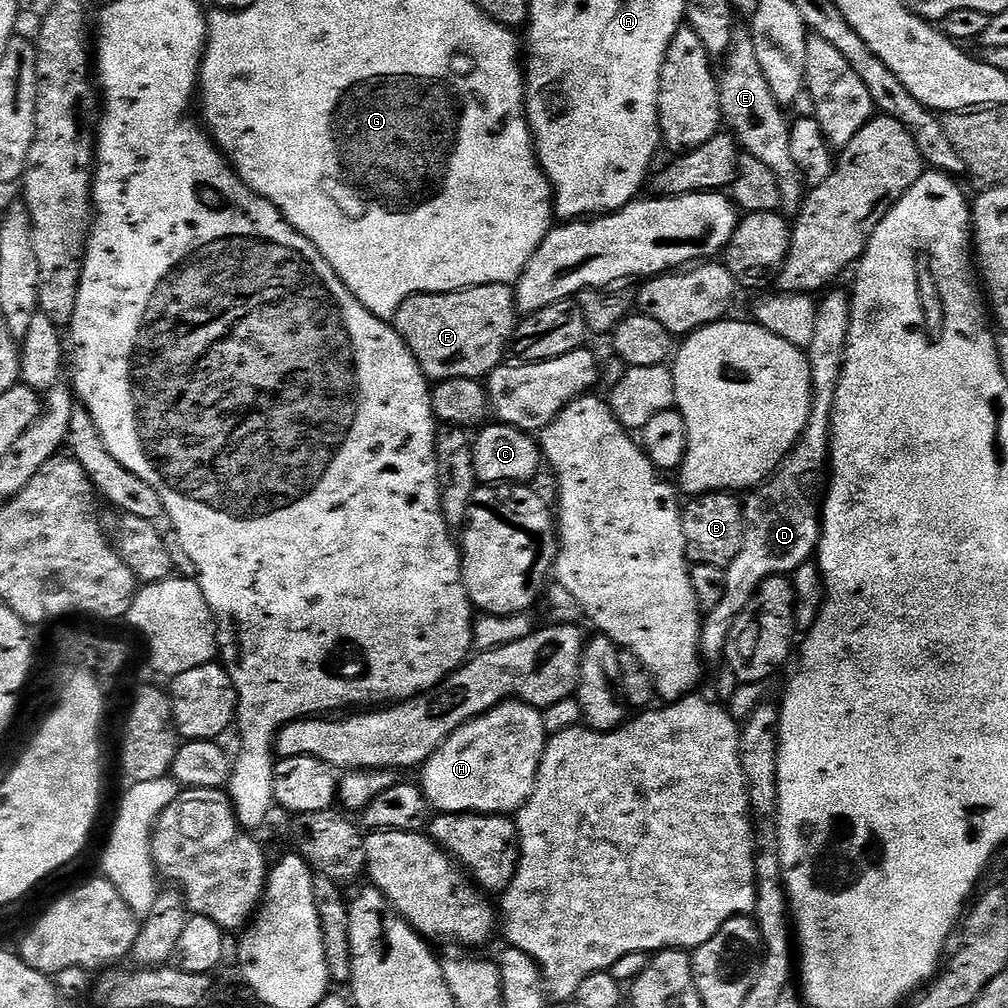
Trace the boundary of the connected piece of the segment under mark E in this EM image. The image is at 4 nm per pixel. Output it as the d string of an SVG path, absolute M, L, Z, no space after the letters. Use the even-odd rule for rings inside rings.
M737 31L732 37L732 44L723 57L724 69L719 69L720 115L723 123L730 127L731 135L747 155L758 158L770 166L774 178L778 178L780 191L780 207L788 218L799 213L804 203L806 185L804 175L800 173L798 162L794 162L794 153L790 151L790 120L784 117L785 109L770 94L770 82L766 82L766 74L762 74L762 66L758 66L758 50L754 50L754 42L747 31Z

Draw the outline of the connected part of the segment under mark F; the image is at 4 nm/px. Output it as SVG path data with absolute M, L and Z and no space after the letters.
M483 284L463 288L461 292L424 292L402 302L396 311L394 327L414 354L418 366L429 381L439 382L450 378L480 380L499 368L508 352L508 344L518 323L516 293L511 284Z

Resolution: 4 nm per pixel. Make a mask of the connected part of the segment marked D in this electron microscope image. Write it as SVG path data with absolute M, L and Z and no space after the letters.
M828 290L819 297L816 306L816 317L814 318L814 338L810 338L810 346L806 349L806 355L808 358L808 365L810 366L810 378L812 379L812 409L810 410L810 418L808 419L808 425L806 430L798 438L796 445L792 447L792 451L789 452L781 464L778 465L775 472L764 481L763 484L759 484L754 489L751 489L747 493L746 499L743 501L744 506L744 537L742 538L742 550L738 550L738 558L734 558L734 562L729 564L724 569L724 577L726 578L726 594L722 594L722 602L718 602L718 606L714 606L714 610L710 610L702 620L702 627L700 629L700 651L703 659L716 660L725 655L728 647L728 635L732 629L732 624L738 618L738 614L742 614L742 610L746 610L746 606L752 601L756 591L760 589L761 584L768 580L772 576L788 576L792 574L795 568L800 568L808 559L817 555L820 547L820 521L822 519L822 501L826 495L826 473L830 468L830 445L832 442L832 411L834 410L834 398L838 394L838 382L842 378L842 366L844 365L844 355L846 354L846 346L848 345L848 335L850 334L850 318L852 317L852 297L847 291L844 292L832 292L836 290Z

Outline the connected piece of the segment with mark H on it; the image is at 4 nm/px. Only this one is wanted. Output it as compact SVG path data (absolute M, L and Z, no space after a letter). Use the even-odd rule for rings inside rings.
M509 698L484 715L468 721L454 734L447 736L436 748L436 753L422 765L418 783L424 789L424 796L437 813L442 812L485 812L491 816L507 816L520 811L536 785L538 766L546 743L544 720L541 709Z

